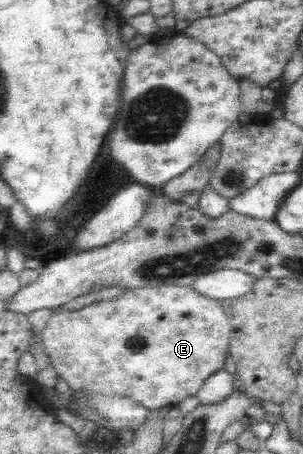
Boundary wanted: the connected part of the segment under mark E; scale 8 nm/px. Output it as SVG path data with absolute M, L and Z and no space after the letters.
M143 286L143 288L129 288L128 291L120 297L112 300L96 301L90 306L85 306L81 310L64 310L55 308L51 310L49 321L42 330L42 344L44 352L49 356L54 370L67 382L75 391L87 389L89 391L99 391L107 395L119 394L127 395L137 403L151 409L162 409L163 407L176 406L187 396L196 394L203 386L204 380L211 376L215 370L224 366L225 354L228 351L228 342L230 339L229 320L223 311L221 301L213 300L199 294L187 286Z

